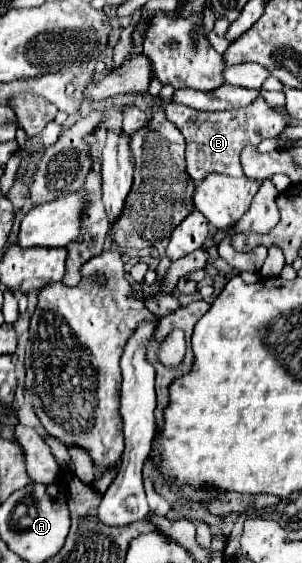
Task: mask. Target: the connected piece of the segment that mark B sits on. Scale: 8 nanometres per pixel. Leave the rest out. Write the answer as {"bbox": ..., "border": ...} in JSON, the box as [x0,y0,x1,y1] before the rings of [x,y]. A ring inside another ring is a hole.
{"bbox":[166,99,284,181],"border":[[[264,99],[256,101],[248,109],[232,109],[232,111],[196,111],[184,107],[180,103],[168,103],[166,117],[176,125],[176,129],[186,139],[185,160],[188,175],[194,181],[204,181],[210,173],[224,173],[230,177],[242,177],[240,167],[240,151],[250,141],[262,141],[266,137],[276,137],[284,129],[284,117],[280,111],[266,105]]]}

